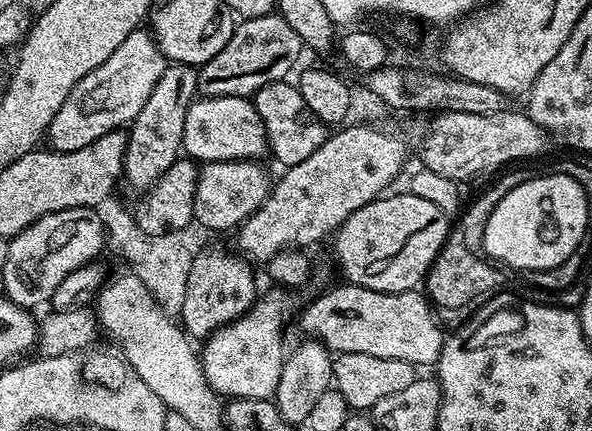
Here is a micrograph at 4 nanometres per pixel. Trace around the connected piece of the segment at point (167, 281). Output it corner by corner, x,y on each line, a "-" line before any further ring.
109,196
94,208
101,219
105,239
109,249
119,253
132,267
146,289
154,295
162,310
172,317
182,314
185,301
185,287
188,283
189,270
194,259
208,244
211,231
200,221
193,220
177,231
166,232
165,235
149,237
136,223
134,214
125,209
117,197

